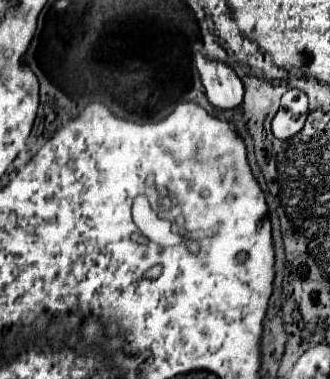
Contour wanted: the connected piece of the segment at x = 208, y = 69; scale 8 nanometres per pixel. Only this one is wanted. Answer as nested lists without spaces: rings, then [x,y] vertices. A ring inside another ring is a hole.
[[[203,54],[195,56],[195,64],[207,98],[215,108],[231,110],[243,104],[243,84],[229,64],[221,60],[209,60]]]

